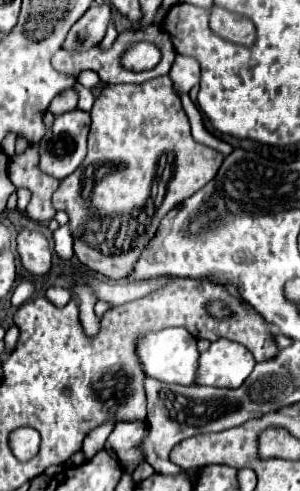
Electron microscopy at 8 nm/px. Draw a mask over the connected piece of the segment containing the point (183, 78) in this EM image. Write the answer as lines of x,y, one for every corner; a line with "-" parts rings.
177,55
175,63
169,71
169,77
173,79
177,93
189,91
193,85
199,83
199,61
195,61
195,57

